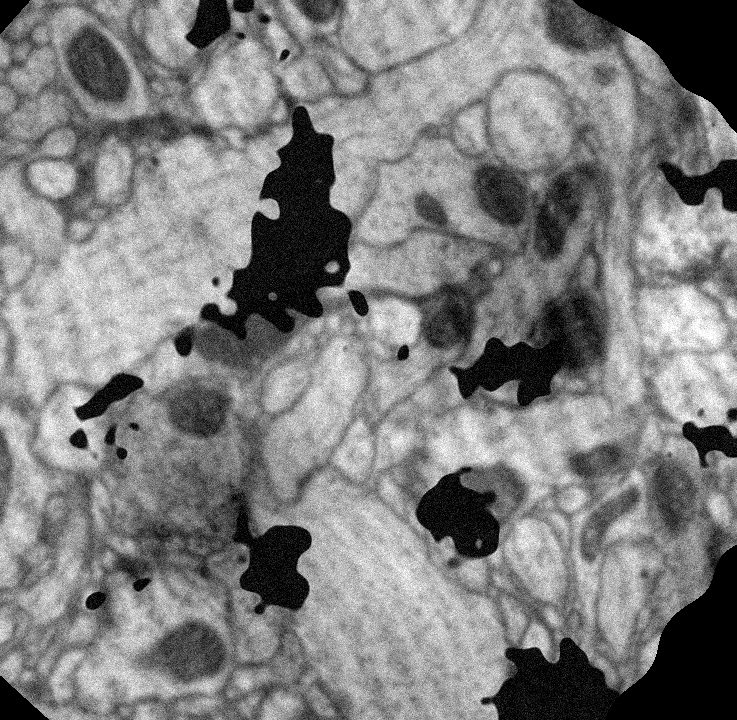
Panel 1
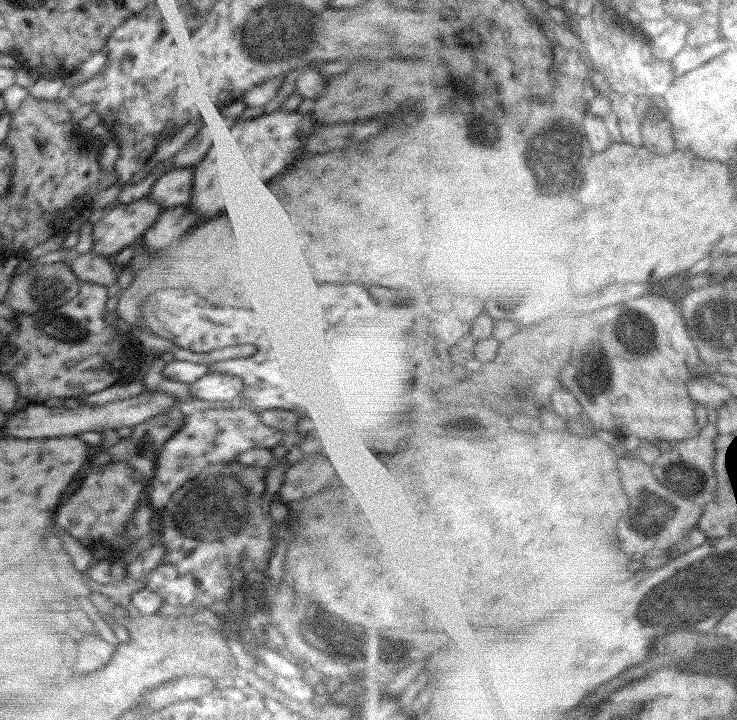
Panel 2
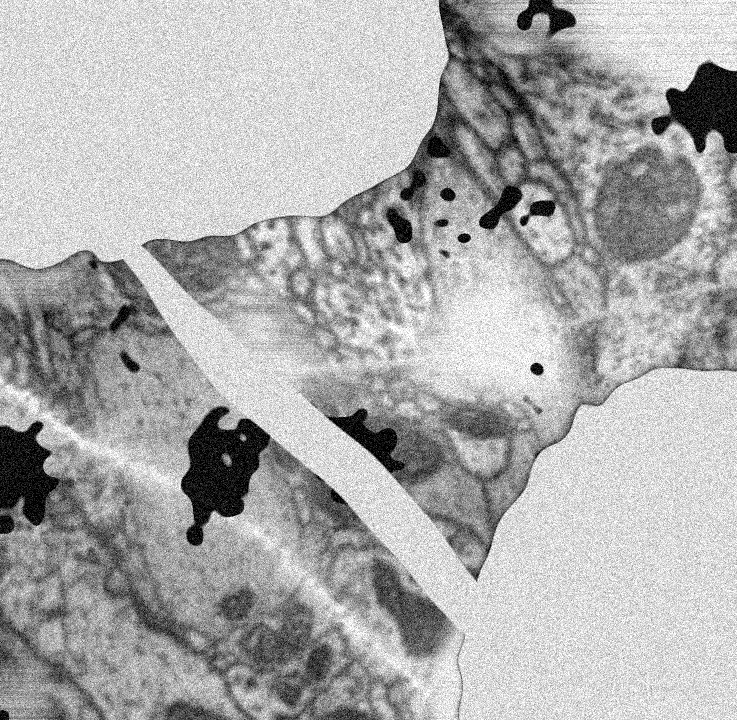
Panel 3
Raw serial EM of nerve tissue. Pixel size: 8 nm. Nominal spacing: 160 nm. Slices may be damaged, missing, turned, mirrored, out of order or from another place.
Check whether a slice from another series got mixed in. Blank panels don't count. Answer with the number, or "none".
1

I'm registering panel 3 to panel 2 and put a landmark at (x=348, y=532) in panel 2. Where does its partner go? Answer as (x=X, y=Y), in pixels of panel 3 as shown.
(x=176, y=397)

